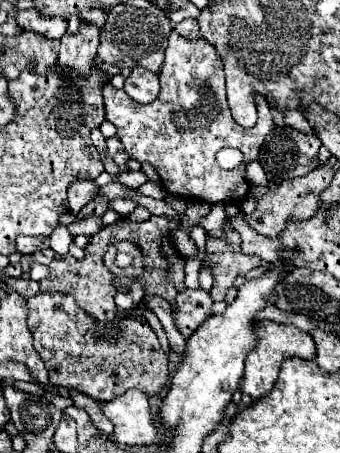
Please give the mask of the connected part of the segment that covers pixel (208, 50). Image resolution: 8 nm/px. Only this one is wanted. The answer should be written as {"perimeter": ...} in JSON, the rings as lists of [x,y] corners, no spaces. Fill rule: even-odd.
{"perimeter":[[[174,31],[170,33],[166,63],[159,72],[159,81],[160,93],[156,101],[148,105],[132,101],[124,89],[114,89],[112,83],[102,87],[106,119],[116,125],[118,139],[124,143],[126,153],[140,163],[150,163],[160,173],[170,195],[196,197],[202,201],[242,201],[248,191],[246,165],[258,159],[264,139],[274,129],[266,99],[256,95],[256,127],[240,127],[232,119],[226,103],[224,67],[216,49],[204,39],[188,41]],[[222,147],[234,147],[244,153],[240,169],[224,171],[218,167],[216,153]]]}

